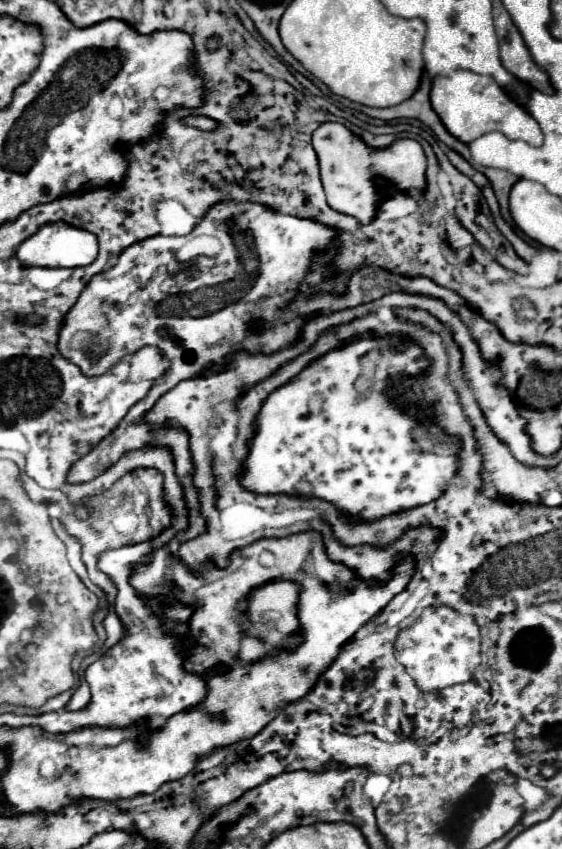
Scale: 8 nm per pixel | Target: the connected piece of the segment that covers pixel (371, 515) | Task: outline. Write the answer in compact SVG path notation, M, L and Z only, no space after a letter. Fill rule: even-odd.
M364 333L364 335L358 335L354 337L352 341L346 341L342 343L340 347L328 351L326 355L314 359L310 365L306 365L296 377L292 377L288 383L284 383L282 387L274 389L264 401L262 401L262 409L260 413L256 415L254 419L254 437L250 439L248 443L248 455L246 459L242 461L242 467L240 467L240 473L238 473L238 483L250 491L250 493L256 493L256 495L294 495L296 491L296 485L300 485L302 481L310 483L312 489L308 493L308 497L316 497L316 499L322 499L322 501L328 501L332 503L342 517L352 517L356 519L356 523L372 523L372 521L378 521L386 515L394 515L394 513L400 513L400 511L406 511L406 509L414 509L414 507L420 507L420 505L426 505L426 503L432 503L436 501L444 491L446 487L452 483L452 479L456 477L458 469L460 469L460 441L448 433L444 433L444 429L440 429L434 421L434 417L428 417L428 419L420 419L420 407L422 403L420 401L396 401L394 397L394 391L392 389L398 389L396 395L406 395L406 387L404 387L404 381L406 379L418 379L418 377L426 377L428 371L432 367L432 361L428 357L428 353L424 351L422 345L418 345L416 341L410 341L408 337L402 337L402 335L376 335L376 333ZM366 361L372 361L376 363L374 369L368 369L368 363ZM318 395L318 399L322 399L322 411L318 415L312 415L312 409L310 409L310 399Z

